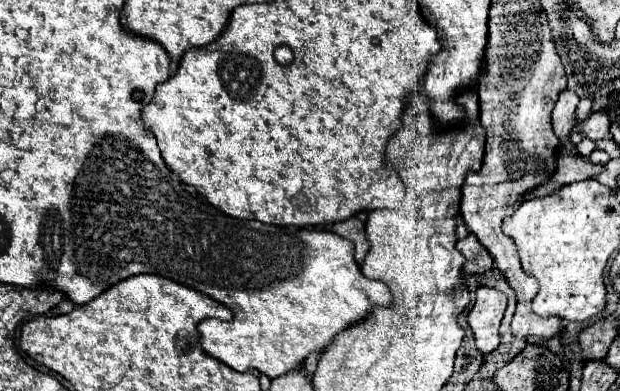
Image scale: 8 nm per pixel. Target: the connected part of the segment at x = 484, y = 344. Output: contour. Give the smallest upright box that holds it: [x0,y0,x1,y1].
[468,287,506,353]

